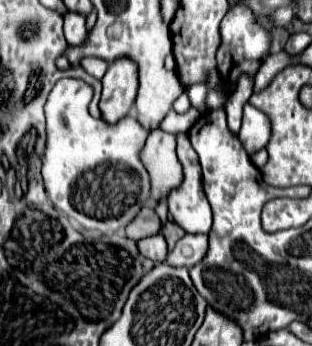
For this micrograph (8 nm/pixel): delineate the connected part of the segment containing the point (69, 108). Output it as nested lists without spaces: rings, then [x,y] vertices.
[[[63,78],[55,84],[49,100],[45,104],[47,116],[47,148],[43,156],[43,180],[49,194],[49,200],[55,208],[63,210],[69,218],[77,220],[87,230],[99,230],[101,234],[119,232],[129,224],[137,212],[149,202],[151,180],[147,168],[141,164],[141,148],[149,132],[141,128],[139,120],[133,116],[123,116],[119,122],[109,124],[101,118],[89,114],[89,102],[93,98],[93,88],[83,80]]]

